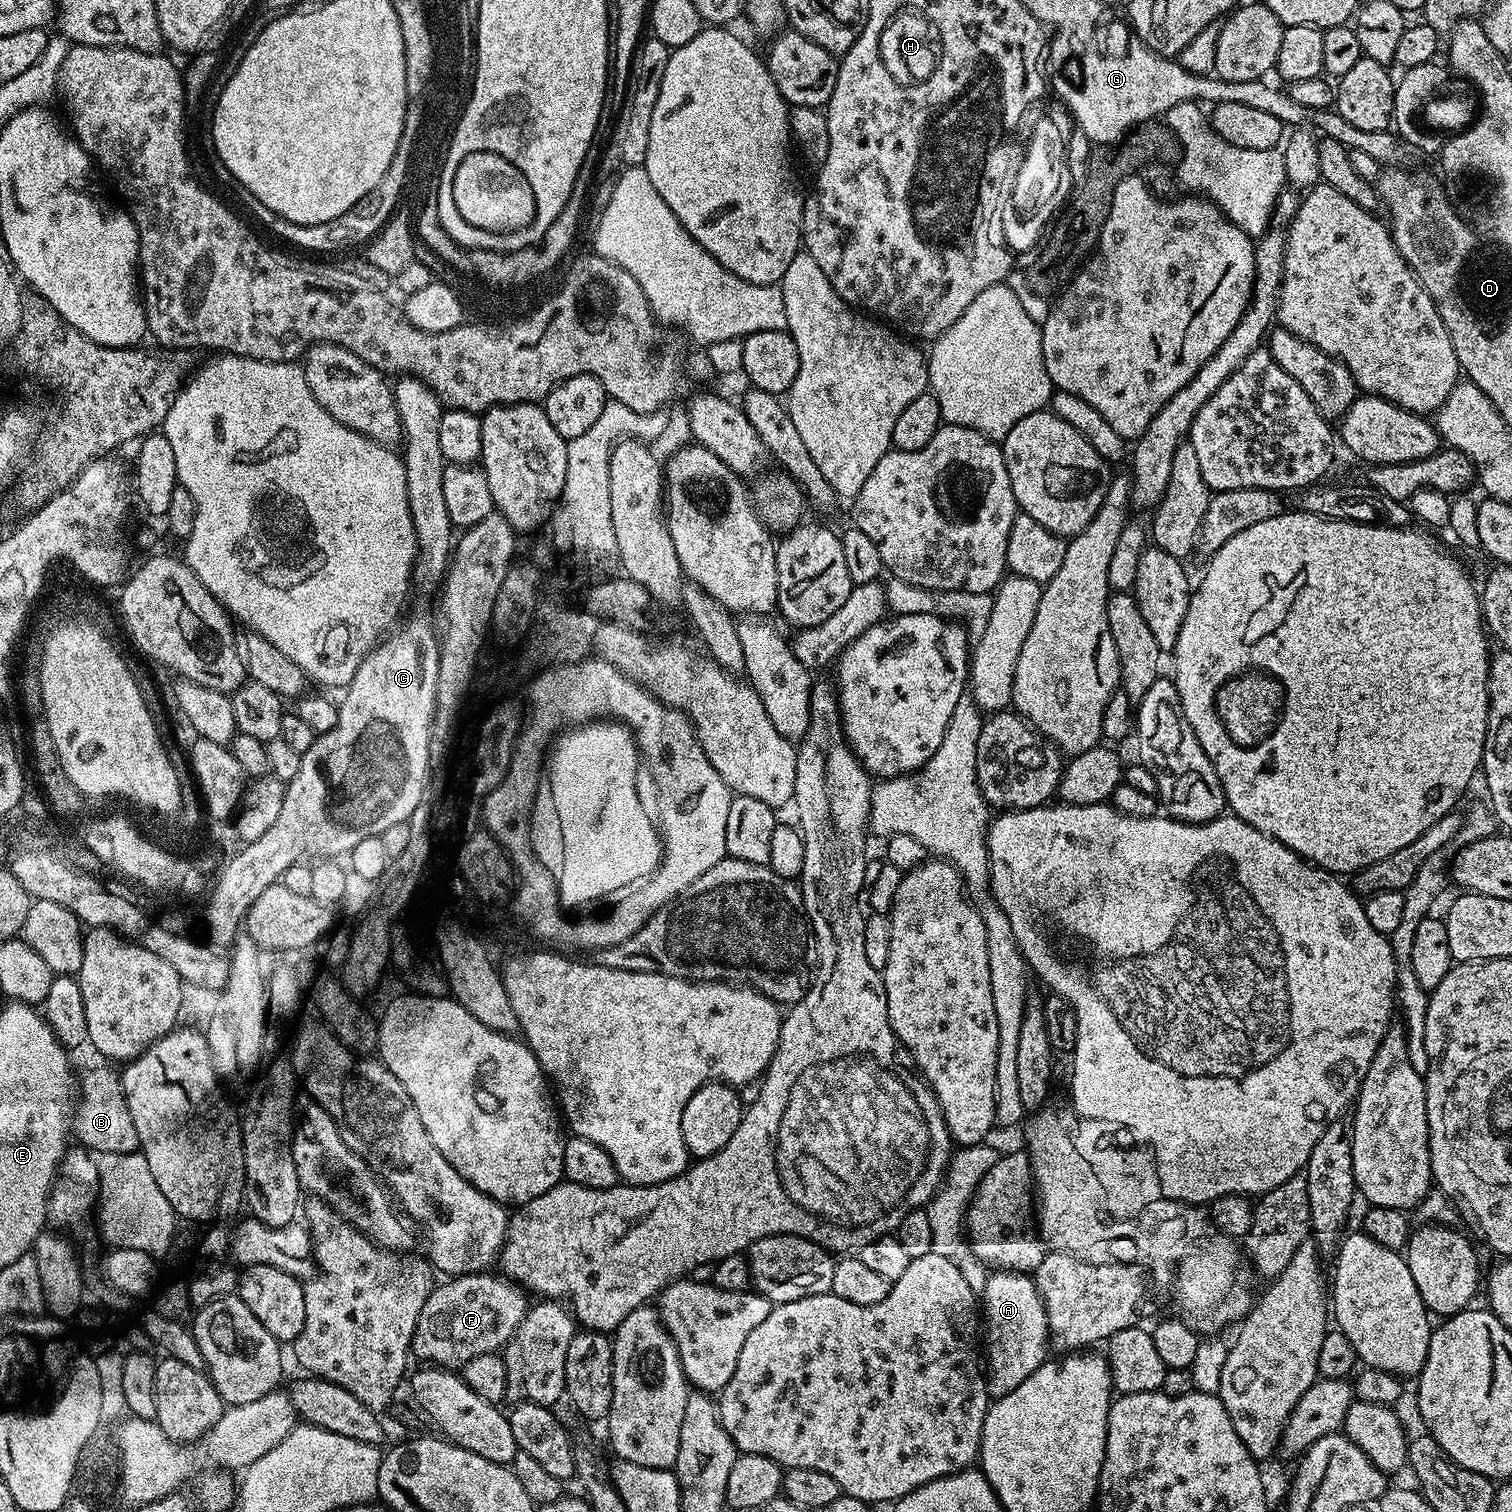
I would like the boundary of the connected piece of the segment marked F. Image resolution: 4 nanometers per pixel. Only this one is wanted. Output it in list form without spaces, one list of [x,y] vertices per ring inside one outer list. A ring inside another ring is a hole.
[[[488,1270],[471,1272],[433,1287],[422,1314],[418,1314],[418,1326],[414,1326],[410,1352],[415,1359],[417,1356],[428,1366],[460,1370],[478,1354],[499,1353],[503,1349],[528,1313],[530,1300],[519,1284],[503,1274],[492,1274]]]

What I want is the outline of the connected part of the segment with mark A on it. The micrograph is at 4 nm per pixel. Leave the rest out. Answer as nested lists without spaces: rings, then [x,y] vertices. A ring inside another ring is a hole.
[[[998,1270],[982,1288],[982,1326],[987,1390],[991,1399],[1005,1397],[1047,1359],[1048,1315],[1035,1281],[1027,1273]]]

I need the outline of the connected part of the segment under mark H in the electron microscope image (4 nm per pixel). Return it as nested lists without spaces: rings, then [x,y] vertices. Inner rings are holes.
[[[896,4],[896,12],[880,24],[880,32],[876,32],[876,60],[880,60],[880,72],[900,88],[900,92],[912,92],[912,88],[928,88],[932,80],[936,80],[936,72],[948,64],[948,52],[944,52],[942,34],[936,31],[928,19],[912,4]]]

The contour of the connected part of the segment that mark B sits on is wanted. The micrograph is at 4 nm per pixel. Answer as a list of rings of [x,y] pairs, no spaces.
[[[100,1062],[78,1076],[78,1095],[74,1100],[74,1115],[70,1124],[85,1149],[93,1153],[135,1152],[140,1147],[138,1130],[134,1130],[134,1118],[130,1118],[130,1106],[126,1102],[120,1072],[111,1063]]]

